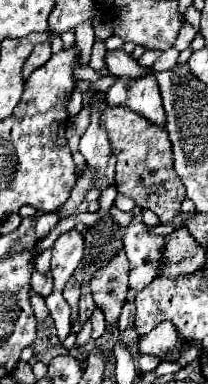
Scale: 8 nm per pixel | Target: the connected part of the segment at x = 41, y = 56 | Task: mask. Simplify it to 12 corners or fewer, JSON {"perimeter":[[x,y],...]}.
{"perimeter":[[51,43],[37,45],[23,67],[27,79],[51,59]]}

